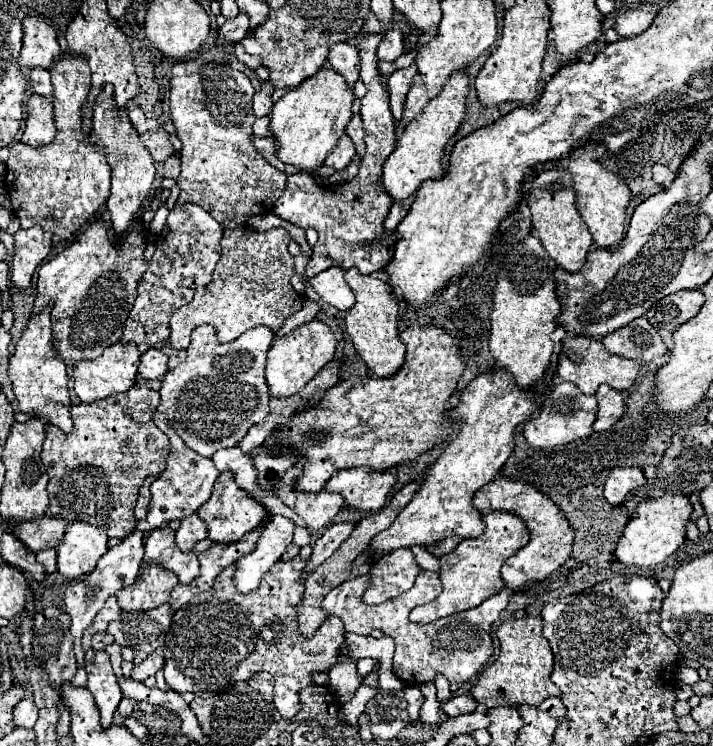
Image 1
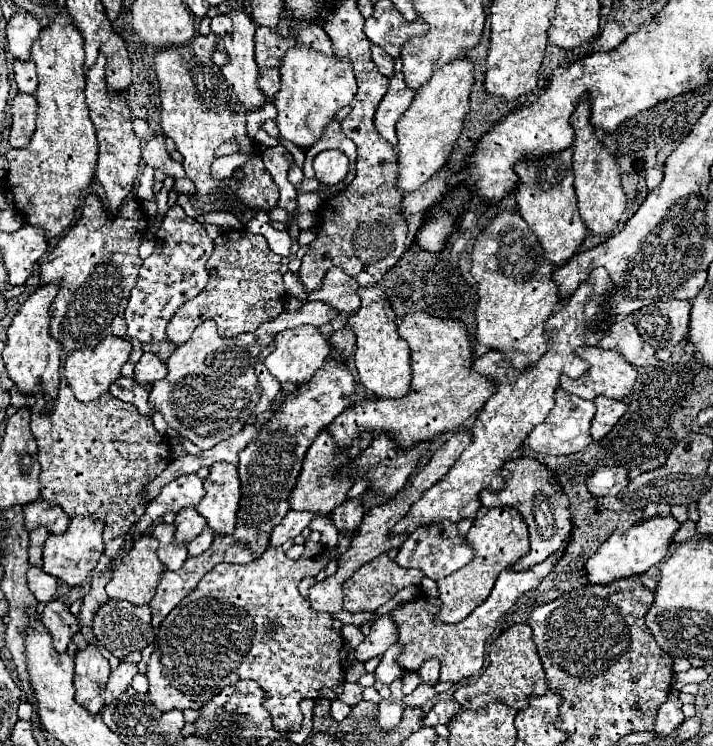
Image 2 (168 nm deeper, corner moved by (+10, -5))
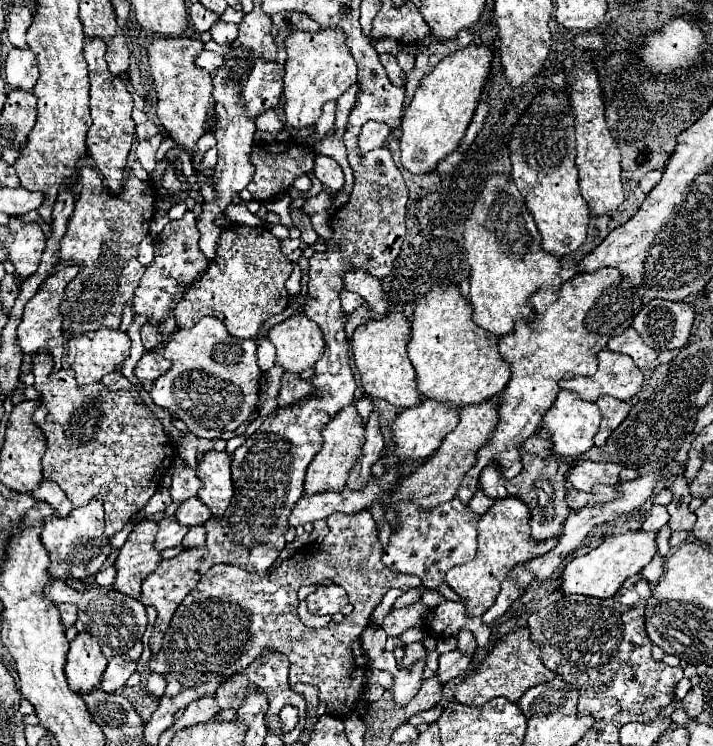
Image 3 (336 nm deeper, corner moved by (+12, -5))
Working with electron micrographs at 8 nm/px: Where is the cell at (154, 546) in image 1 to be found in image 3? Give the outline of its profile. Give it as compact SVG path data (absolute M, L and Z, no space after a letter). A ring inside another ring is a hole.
M164 517L158 525L160 525L160 531L158 531L156 541L154 541L154 547L156 547L158 551L180 545L182 539L184 539L184 535L188 533L188 527L180 525L180 523L176 521L176 517Z

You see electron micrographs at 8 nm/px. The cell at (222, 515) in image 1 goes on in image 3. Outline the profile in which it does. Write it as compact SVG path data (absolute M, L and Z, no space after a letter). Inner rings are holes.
M206 451L196 465L196 475L202 481L198 499L204 501L214 517L222 517L232 499L230 479L232 457L226 451Z

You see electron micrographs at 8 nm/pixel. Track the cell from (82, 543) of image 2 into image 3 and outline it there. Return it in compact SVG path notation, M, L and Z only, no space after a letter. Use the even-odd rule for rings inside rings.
M94 497L88 505L72 509L68 517L52 515L48 521L44 521L44 531L42 531L42 545L50 553L50 575L56 579L86 579L96 575L108 553L110 553L110 543L104 537L104 509L100 497Z

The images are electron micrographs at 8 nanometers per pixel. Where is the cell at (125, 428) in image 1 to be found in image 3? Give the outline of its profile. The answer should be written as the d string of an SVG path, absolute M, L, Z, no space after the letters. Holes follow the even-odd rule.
M39 351L32 358L32 373L35 377L34 388L42 393L40 407L34 413L34 423L46 433L46 453L42 457L42 473L46 479L52 479L60 485L66 497L74 507L86 505L92 497L100 497L104 501L104 519L106 519L106 537L114 537L124 523L132 517L132 513L140 511L150 497L158 491L162 477L170 469L176 451L170 437L164 431L160 419L142 403L134 391L116 391L104 389L104 383L92 385L76 385L72 369L60 369L53 373L54 366L51 355Z

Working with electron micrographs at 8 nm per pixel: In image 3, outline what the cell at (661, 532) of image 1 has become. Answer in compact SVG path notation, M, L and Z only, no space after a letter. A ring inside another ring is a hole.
M628 531L622 535L610 535L606 537L596 549L582 557L574 557L568 561L562 569L560 575L560 591L564 595L586 595L586 597L596 597L596 599L610 599L616 595L616 591L622 587L622 583L638 575L654 557L656 553L656 533L648 531Z

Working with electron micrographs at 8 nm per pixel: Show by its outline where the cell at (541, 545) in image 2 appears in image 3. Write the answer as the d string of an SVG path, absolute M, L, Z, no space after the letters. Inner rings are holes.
M528 453L530 457L532 457L532 467L534 469L522 469L522 473L518 475L518 477L514 477L514 479L506 479L502 473L500 473L500 469L498 469L498 465L486 465L484 469L482 469L482 473L480 473L480 485L482 485L482 491L488 495L488 497L492 497L492 499L502 499L502 497L518 497L518 499L522 499L526 505L528 505L528 509L530 509L530 513L532 513L532 521L530 521L530 527L532 527L532 537L534 539L538 539L538 541L542 541L542 539L550 539L550 537L560 537L562 535L562 529L564 529L564 521L566 521L566 517L568 517L568 505L566 505L566 499L564 499L564 495L566 495L566 489L564 489L564 483L566 483L566 477L564 477L564 471L566 471L566 465L564 465L564 461L560 461L554 453L552 455L546 455L546 459L540 459L538 455L532 455L532 453Z

